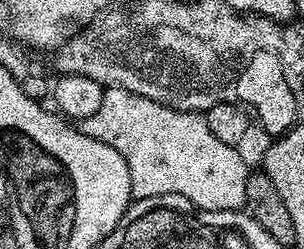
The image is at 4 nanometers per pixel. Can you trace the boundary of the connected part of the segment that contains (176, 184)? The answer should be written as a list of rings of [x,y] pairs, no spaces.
[[[107,87],[103,90],[101,107],[93,115],[80,120],[77,128],[80,133],[89,135],[117,151],[121,159],[125,159],[125,167],[129,167],[129,183],[132,198],[149,199],[157,195],[185,195],[188,206],[198,210],[233,211],[243,209],[245,199],[245,183],[249,166],[243,162],[240,150],[229,143],[221,143],[213,131],[209,131],[209,123],[202,112],[190,113],[173,107],[165,107],[161,103],[153,103],[153,99],[145,99],[145,95],[137,95],[133,91]]]

